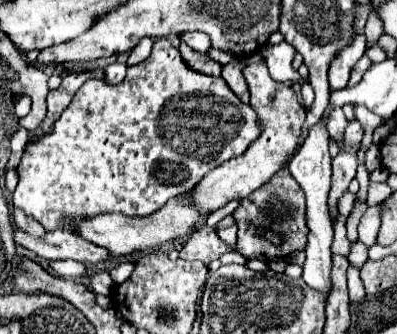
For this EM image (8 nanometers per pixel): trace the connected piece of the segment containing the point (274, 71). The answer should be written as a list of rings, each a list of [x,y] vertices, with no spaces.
[[[281,41],[277,45],[265,45],[261,53],[275,81],[297,81],[299,85],[305,85],[305,79],[291,67],[295,49],[287,41]]]

